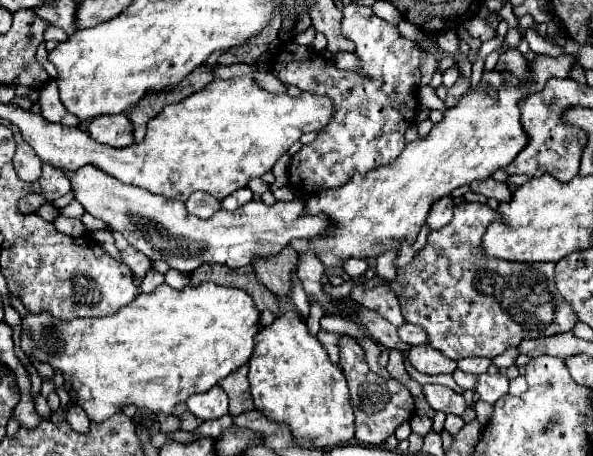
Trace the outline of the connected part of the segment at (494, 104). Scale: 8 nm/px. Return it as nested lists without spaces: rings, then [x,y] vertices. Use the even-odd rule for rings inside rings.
[[[536,55],[536,59],[530,63],[532,67],[532,83],[526,83],[524,87],[518,87],[518,79],[514,79],[512,75],[506,73],[498,73],[498,71],[484,71],[482,83],[476,91],[466,93],[456,107],[448,109],[444,113],[444,119],[440,123],[436,123],[432,127],[432,131],[428,133],[426,139],[418,139],[412,141],[404,147],[404,151],[400,153],[400,157],[396,161],[392,161],[386,167],[376,167],[372,171],[368,171],[364,177],[360,173],[356,173],[344,187],[332,189],[332,191],[320,191],[318,195],[310,197],[306,203],[306,211],[304,215],[318,215],[324,213],[326,219],[332,223],[328,227],[328,231],[316,239],[298,239],[290,243],[290,247],[294,247],[294,251],[298,253],[306,253],[306,251],[316,251],[316,255],[320,257],[320,261],[326,267],[342,267],[348,259],[358,257],[358,259],[368,259],[368,257],[378,257],[384,251],[400,251],[402,241],[406,241],[408,245],[414,243],[420,227],[426,223],[428,211],[430,207],[442,199],[444,195],[450,195],[456,187],[462,185],[470,185],[476,179],[486,179],[490,177],[496,169],[506,167],[508,163],[512,163],[512,159],[524,149],[524,145],[528,143],[528,137],[520,125],[520,109],[518,109],[518,101],[522,97],[526,97],[530,91],[540,91],[546,81],[550,77],[568,77],[570,67],[576,63],[576,59],[572,55],[560,55],[560,57],[548,57],[548,55]],[[490,83],[492,87],[496,87],[498,93],[498,101],[492,101],[486,93],[484,87]]]

